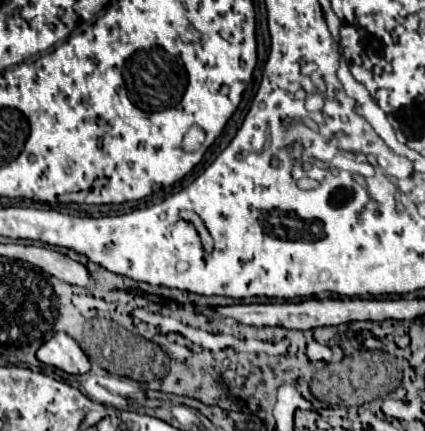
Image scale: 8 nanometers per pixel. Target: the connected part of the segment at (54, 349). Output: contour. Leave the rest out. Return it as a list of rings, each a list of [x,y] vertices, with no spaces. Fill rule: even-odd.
[[[56,332],[48,342],[44,342],[36,352],[36,358],[68,374],[86,374],[90,370],[88,356],[80,350],[76,340],[64,332]]]

